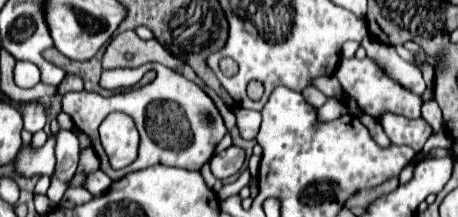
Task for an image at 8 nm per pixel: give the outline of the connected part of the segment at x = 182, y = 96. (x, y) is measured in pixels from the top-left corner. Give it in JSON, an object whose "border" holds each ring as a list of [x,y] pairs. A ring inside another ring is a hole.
{"border":[[[152,64],[152,68],[156,70],[156,80],[152,80],[150,84],[146,84],[142,88],[124,90],[110,98],[104,98],[98,92],[86,92],[86,90],[70,92],[62,98],[64,112],[70,114],[76,128],[82,130],[92,140],[92,148],[96,150],[98,158],[102,160],[100,168],[112,180],[120,180],[122,176],[126,176],[130,172],[136,172],[136,170],[142,170],[142,168],[148,168],[154,164],[176,166],[176,168],[186,168],[186,170],[202,170],[202,166],[214,156],[216,144],[228,132],[216,104],[200,86],[196,86],[182,74],[170,70],[162,64],[156,64],[156,66]],[[110,112],[130,114],[140,132],[138,158],[124,170],[112,170],[112,166],[106,158],[106,152],[100,146],[98,126]]]}

